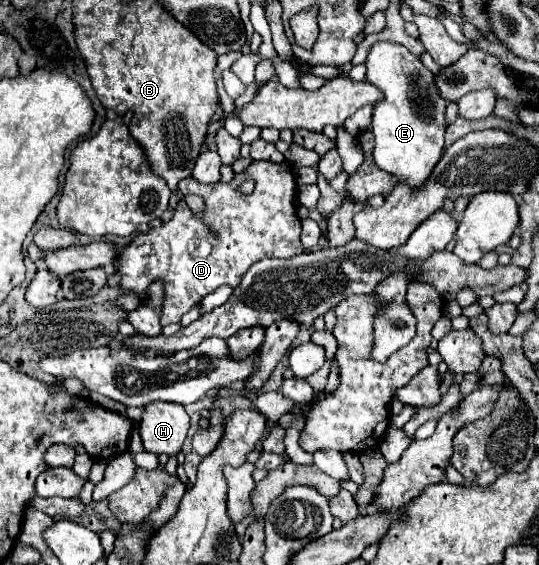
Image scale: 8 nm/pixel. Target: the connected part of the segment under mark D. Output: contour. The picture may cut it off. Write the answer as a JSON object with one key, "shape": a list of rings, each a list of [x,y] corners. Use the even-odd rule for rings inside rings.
{"shape":[[[251,162],[251,166],[245,172],[235,174],[229,184],[207,186],[193,178],[187,178],[187,180],[179,182],[179,190],[181,190],[181,194],[203,196],[205,210],[193,212],[185,200],[179,200],[173,218],[157,228],[149,228],[149,232],[135,236],[135,240],[125,250],[119,252],[117,264],[115,264],[117,274],[121,274],[121,282],[119,282],[121,292],[123,294],[133,292],[139,298],[139,302],[145,302],[147,288],[149,288],[149,284],[153,284],[153,280],[161,280],[165,284],[163,286],[165,300],[161,306],[161,326],[167,326],[171,322],[181,322],[183,314],[187,314],[193,306],[197,306],[207,294],[215,292],[219,286],[227,284],[227,286],[235,288],[253,262],[257,262],[261,258],[291,258],[291,256],[297,256],[303,252],[303,244],[299,238],[301,220],[297,216],[297,204],[295,204],[297,184],[295,184],[293,168],[289,164],[285,164],[285,162],[281,162],[281,164]],[[243,180],[255,182],[255,190],[251,194],[239,192],[239,186]]]}

